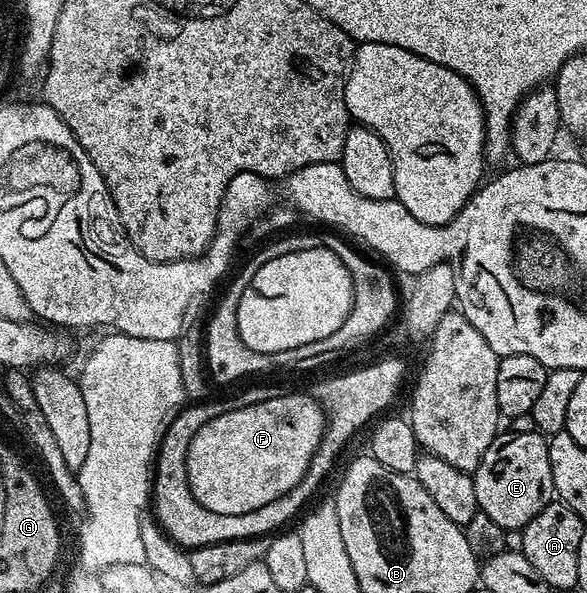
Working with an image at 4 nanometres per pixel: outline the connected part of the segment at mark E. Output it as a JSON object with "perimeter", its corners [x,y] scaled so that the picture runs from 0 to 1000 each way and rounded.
{"perimeter":[[[918,727],[899,732],[859,728],[840,740],[828,767],[821,767],[809,798],[804,799],[811,848],[816,863],[835,868],[835,875],[842,875],[842,882],[848,882],[848,889],[860,894],[891,894],[893,885],[903,882],[903,875],[910,875],[910,868],[917,868],[917,862],[923,862],[923,855],[930,855],[944,843],[947,823],[944,821],[944,801],[937,794],[934,737]]]}

